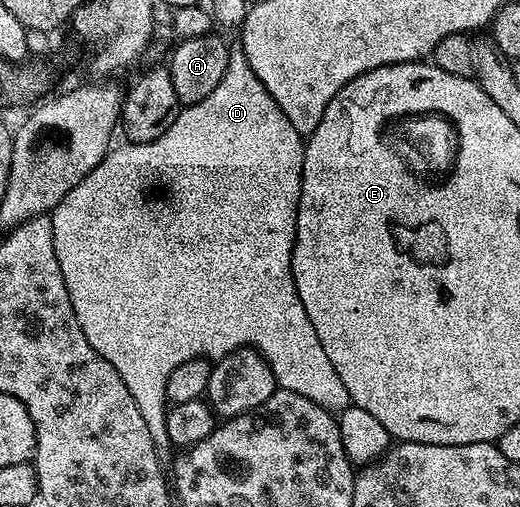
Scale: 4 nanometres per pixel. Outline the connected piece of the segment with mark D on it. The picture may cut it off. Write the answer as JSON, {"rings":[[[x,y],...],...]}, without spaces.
{"rings":[[[241,49],[231,50],[228,69],[224,77],[220,77],[220,85],[216,85],[216,89],[212,89],[204,101],[183,106],[176,121],[172,121],[172,125],[168,125],[168,130],[156,137],[156,141],[126,141],[123,144],[123,147],[115,146],[107,151],[100,165],[96,165],[96,169],[92,169],[92,173],[88,173],[88,177],[76,185],[76,189],[63,197],[49,218],[56,245],[56,261],[60,261],[60,273],[64,273],[64,285],[68,289],[76,321],[80,321],[80,329],[84,329],[88,345],[92,345],[92,349],[96,349],[96,353],[100,353],[100,357],[104,357],[104,361],[108,361],[108,365],[120,373],[120,381],[128,385],[128,393],[132,393],[140,409],[140,417],[144,417],[144,425],[148,425],[148,429],[155,433],[165,432],[168,410],[165,386],[173,370],[190,359],[223,359],[237,347],[253,347],[260,352],[270,364],[281,390],[300,393],[331,413],[341,413],[351,406],[348,389],[344,389],[344,381],[340,381],[336,369],[332,369],[332,361],[328,361],[328,353],[324,353],[324,345],[320,345],[320,337],[316,337],[316,329],[312,329],[312,321],[308,321],[308,313],[304,313],[304,305],[296,293],[290,272],[302,188],[304,137],[292,129],[292,121],[284,117],[284,109],[280,109],[280,105],[272,101],[272,93],[260,85],[260,77],[252,73],[248,57],[244,57]]]}

